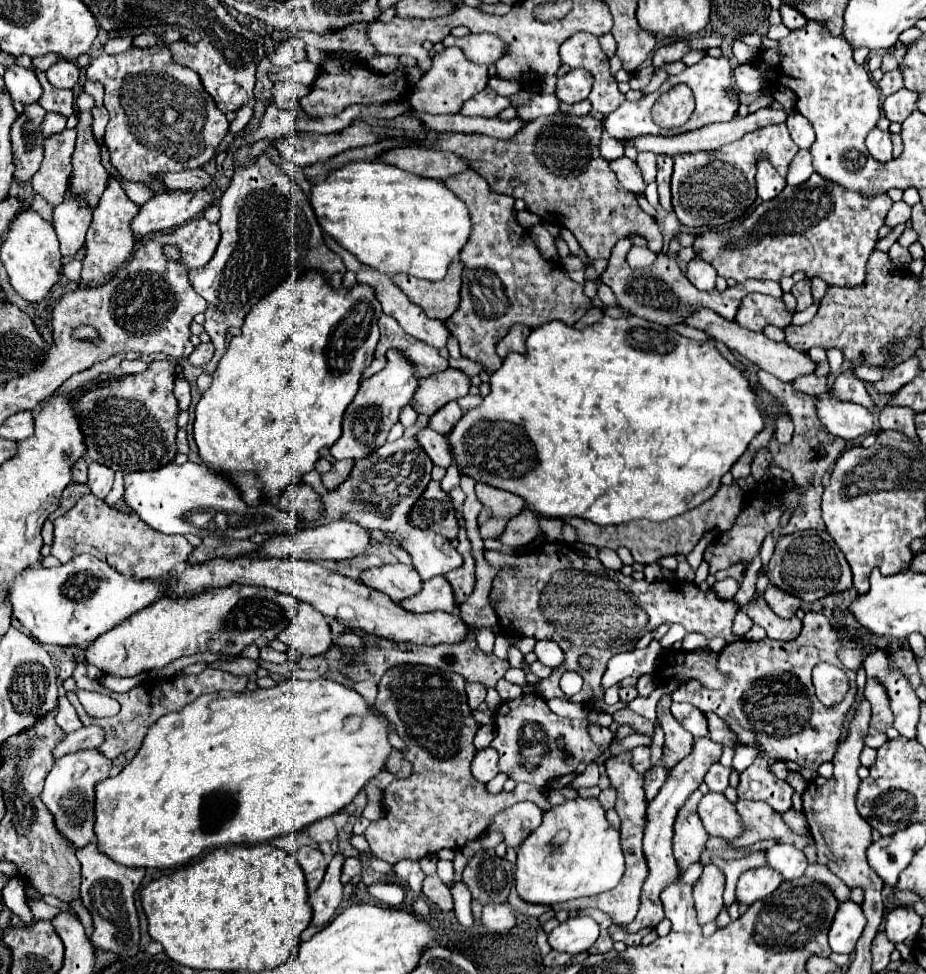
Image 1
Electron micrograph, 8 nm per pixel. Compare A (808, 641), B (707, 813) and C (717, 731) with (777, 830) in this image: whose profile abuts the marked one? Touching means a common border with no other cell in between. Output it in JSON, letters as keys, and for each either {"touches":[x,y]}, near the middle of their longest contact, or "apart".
{"A":{"touches":[762,801]},"B":{"touches":[740,823]},"C":"apart"}

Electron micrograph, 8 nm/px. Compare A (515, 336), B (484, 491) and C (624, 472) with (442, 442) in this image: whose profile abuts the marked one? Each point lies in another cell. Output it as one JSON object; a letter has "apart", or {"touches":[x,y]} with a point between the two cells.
{"A":"apart","B":"apart","C":{"touches":[451,448]}}

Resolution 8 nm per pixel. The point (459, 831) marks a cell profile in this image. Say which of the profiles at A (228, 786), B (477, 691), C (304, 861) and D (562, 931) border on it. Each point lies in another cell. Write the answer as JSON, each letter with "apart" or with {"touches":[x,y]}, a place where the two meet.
{"A":{"touches":[383,714]},"B":{"touches":[467,698]},"C":"apart","D":"apart"}

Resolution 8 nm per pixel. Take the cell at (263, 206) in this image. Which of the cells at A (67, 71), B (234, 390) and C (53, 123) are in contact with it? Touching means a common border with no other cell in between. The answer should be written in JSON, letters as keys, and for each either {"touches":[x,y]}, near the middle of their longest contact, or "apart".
{"A":"apart","B":{"touches":[280,284]},"C":"apart"}

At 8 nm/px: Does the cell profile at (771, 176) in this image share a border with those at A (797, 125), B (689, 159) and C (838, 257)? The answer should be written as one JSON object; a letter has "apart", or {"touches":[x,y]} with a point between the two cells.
{"A":"apart","B":{"touches":[756,170]},"C":{"touches":[776,196]}}

